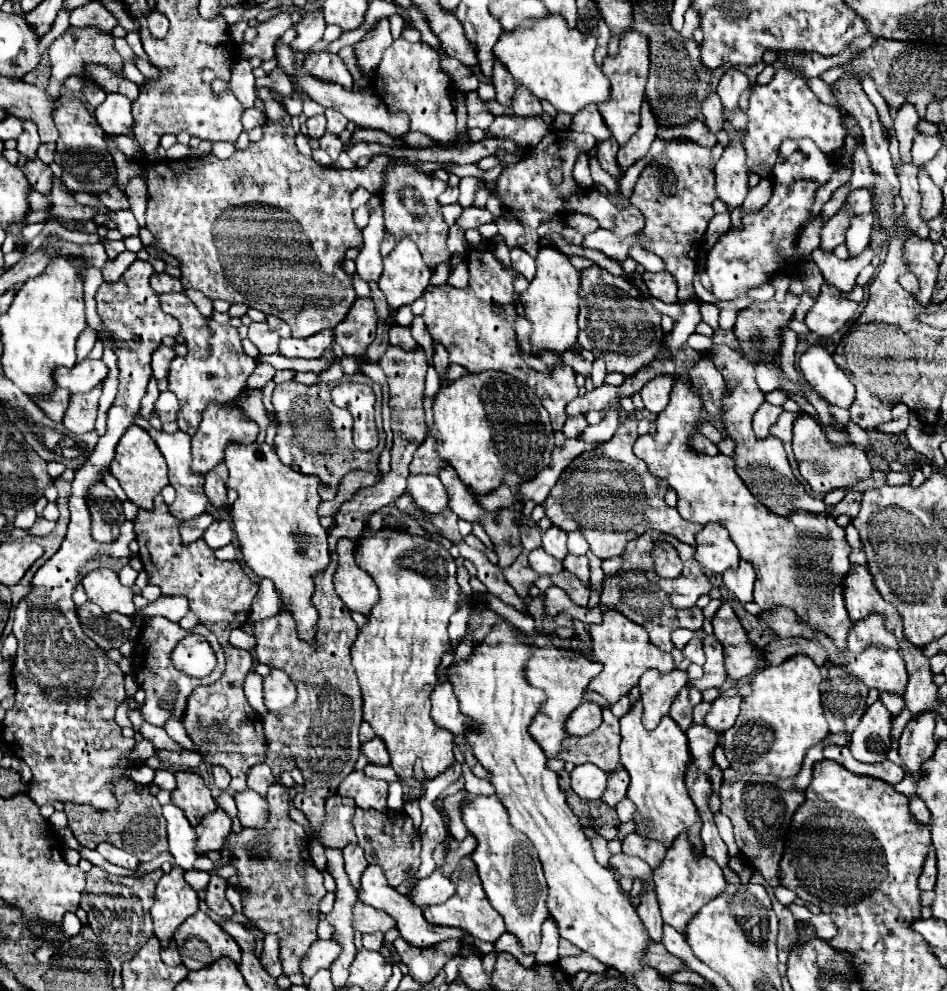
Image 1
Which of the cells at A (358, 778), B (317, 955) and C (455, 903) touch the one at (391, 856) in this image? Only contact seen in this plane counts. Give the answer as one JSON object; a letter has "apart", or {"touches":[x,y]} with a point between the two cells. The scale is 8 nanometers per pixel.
{"A":{"touches":[372,809]},"B":"apart","C":"apart"}

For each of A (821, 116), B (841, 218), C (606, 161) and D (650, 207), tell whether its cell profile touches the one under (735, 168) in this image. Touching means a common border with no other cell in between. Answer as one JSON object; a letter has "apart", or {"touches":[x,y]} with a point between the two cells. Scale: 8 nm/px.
{"A":{"touches":[745,156]},"B":"apart","C":"apart","D":{"touches":[714,186]}}

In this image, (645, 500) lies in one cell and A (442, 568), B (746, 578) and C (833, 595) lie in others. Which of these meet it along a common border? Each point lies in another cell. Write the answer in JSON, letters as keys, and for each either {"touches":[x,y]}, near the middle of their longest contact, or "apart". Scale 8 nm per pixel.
{"A":"apart","B":"apart","C":{"touches":[646,464]}}

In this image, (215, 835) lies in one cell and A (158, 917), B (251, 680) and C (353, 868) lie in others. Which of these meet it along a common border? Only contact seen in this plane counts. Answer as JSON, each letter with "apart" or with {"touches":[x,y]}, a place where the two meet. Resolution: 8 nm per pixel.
{"A":"apart","B":"apart","C":"apart"}

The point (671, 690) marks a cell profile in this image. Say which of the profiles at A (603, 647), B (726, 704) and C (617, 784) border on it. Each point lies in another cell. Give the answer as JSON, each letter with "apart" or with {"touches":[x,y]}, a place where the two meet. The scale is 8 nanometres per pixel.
{"A":{"touches":[657,671]},"B":"apart","C":"apart"}

